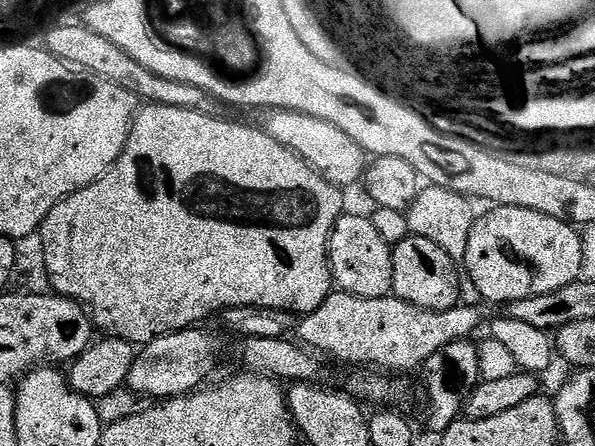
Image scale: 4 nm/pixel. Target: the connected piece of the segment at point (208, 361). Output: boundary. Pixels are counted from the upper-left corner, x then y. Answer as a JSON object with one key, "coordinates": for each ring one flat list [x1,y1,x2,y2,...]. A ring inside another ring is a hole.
{"coordinates":[[204,327,167,333,165,337,154,339,137,352,126,385,144,397,156,397,152,399,183,397,199,390,207,382,204,380,215,371,219,357,220,341,214,334,207,333]]}

